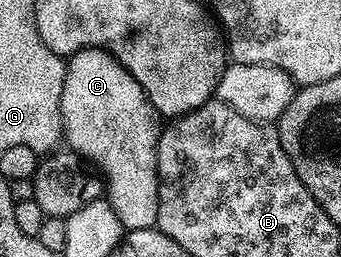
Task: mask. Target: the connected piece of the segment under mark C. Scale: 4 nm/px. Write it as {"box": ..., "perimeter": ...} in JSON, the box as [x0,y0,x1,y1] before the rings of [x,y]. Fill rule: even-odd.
{"box":[61,48,161,230],"perimeter":[[[86,48],[73,53],[66,61],[66,66],[65,86],[61,86],[61,118],[66,147],[78,153],[84,161],[92,160],[100,168],[98,171],[105,177],[106,199],[110,201],[124,229],[141,230],[156,227],[159,205],[157,150],[161,120],[155,107],[148,102],[133,74],[121,67],[101,48]]]}

